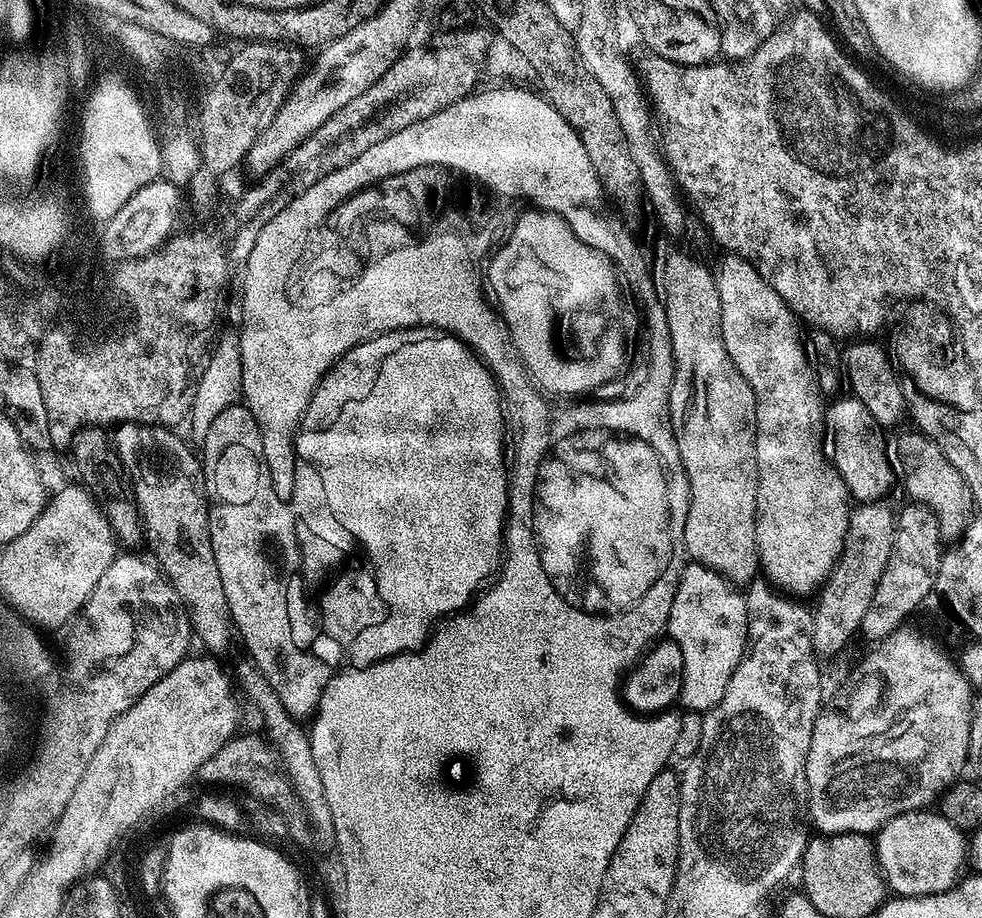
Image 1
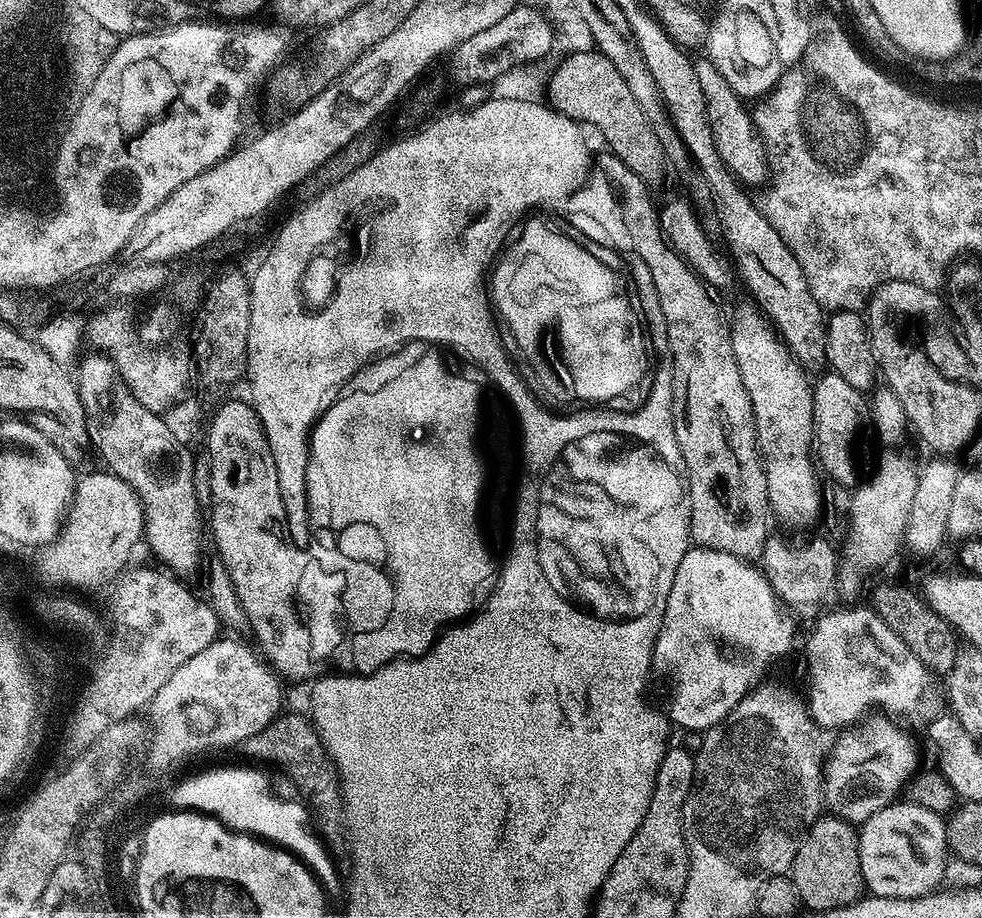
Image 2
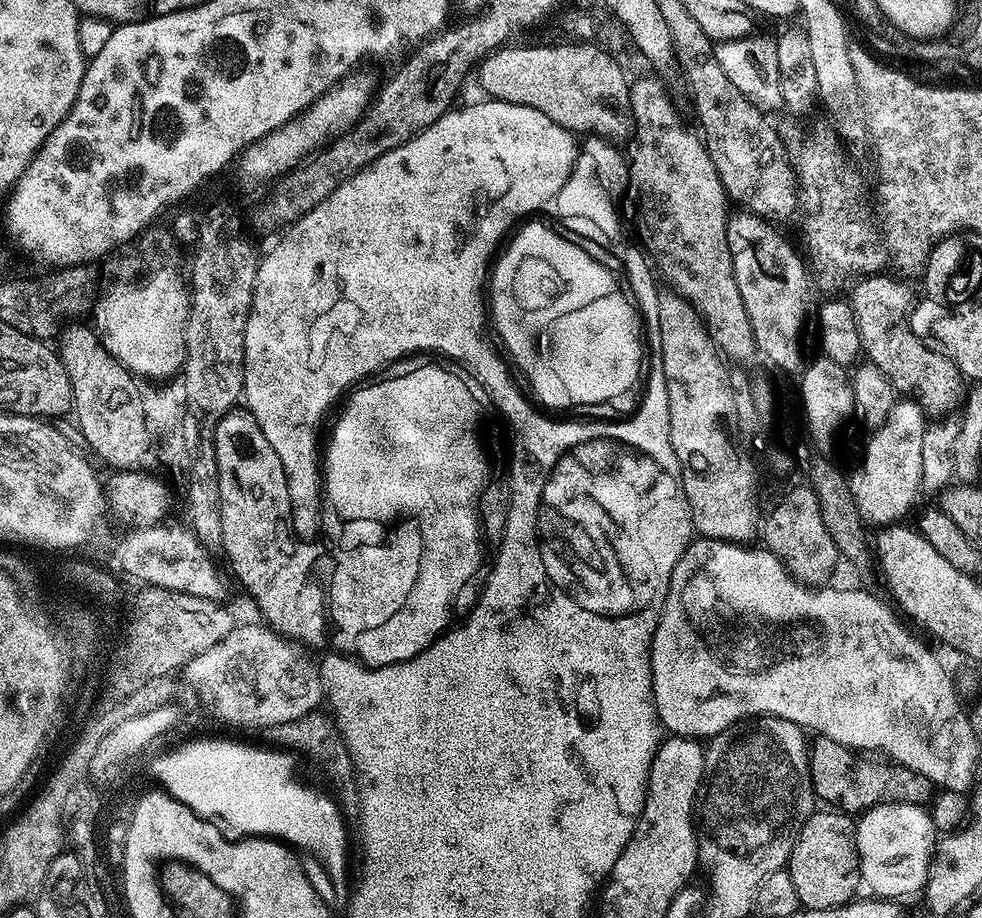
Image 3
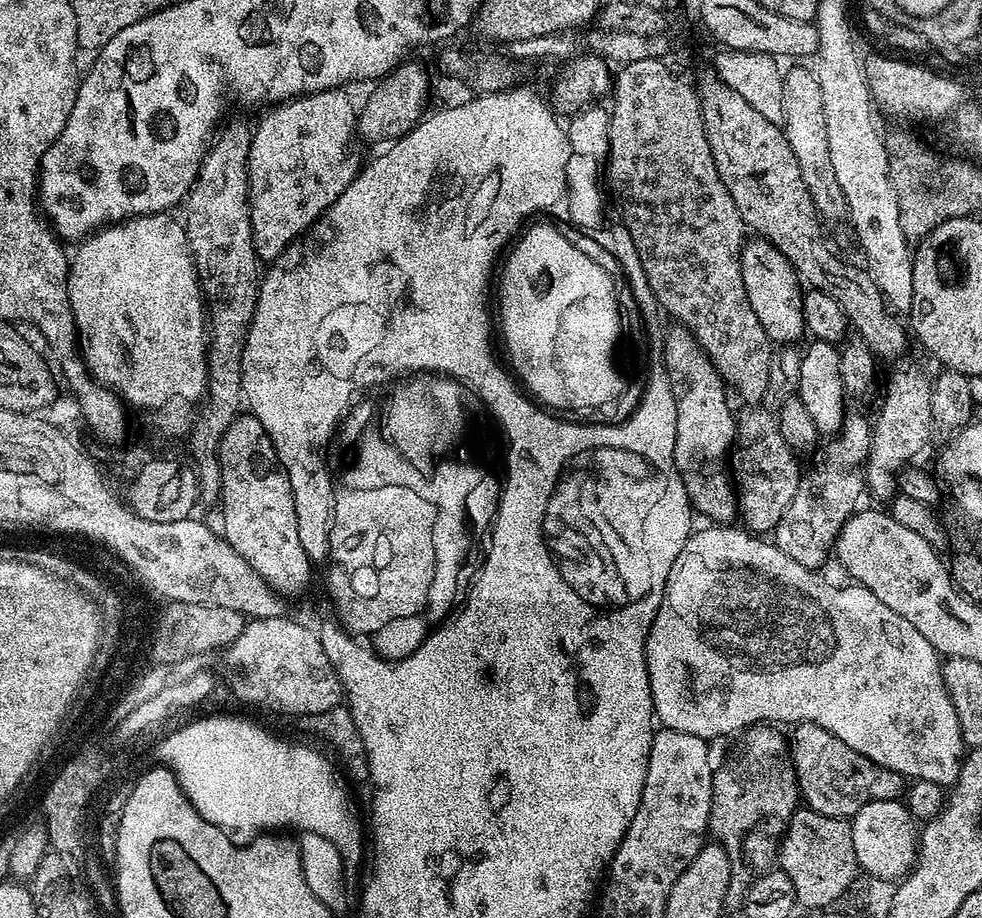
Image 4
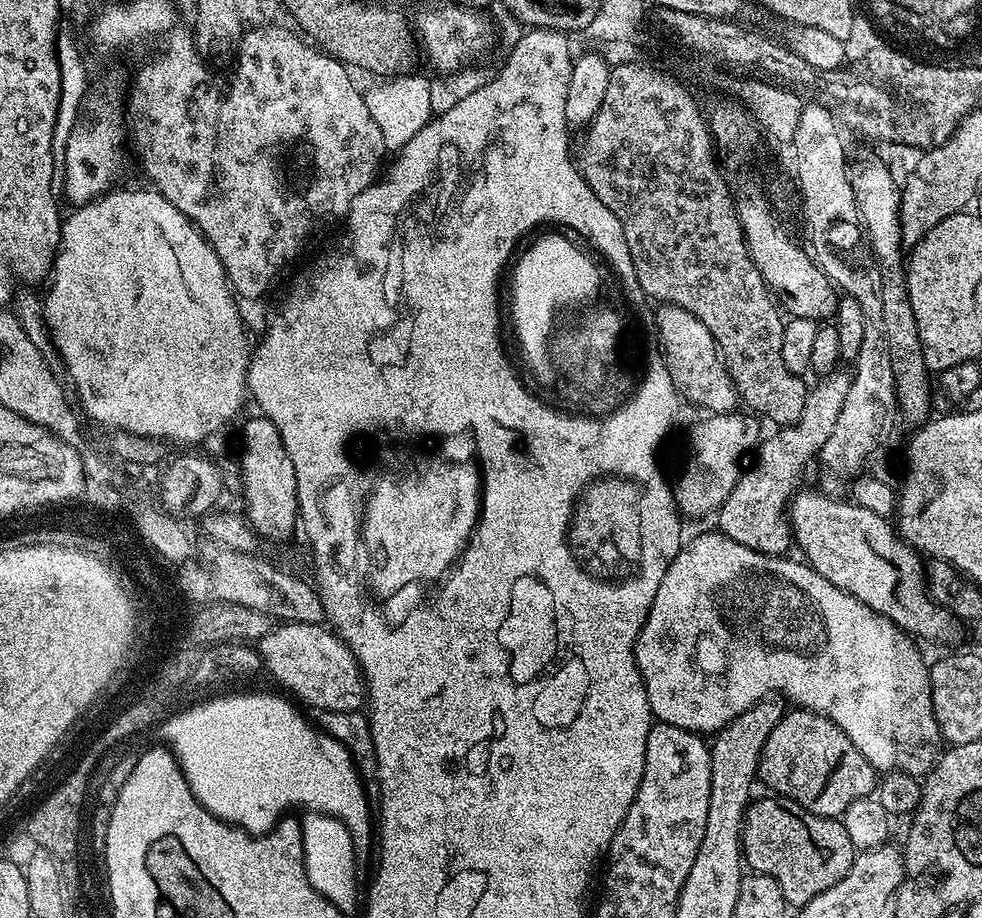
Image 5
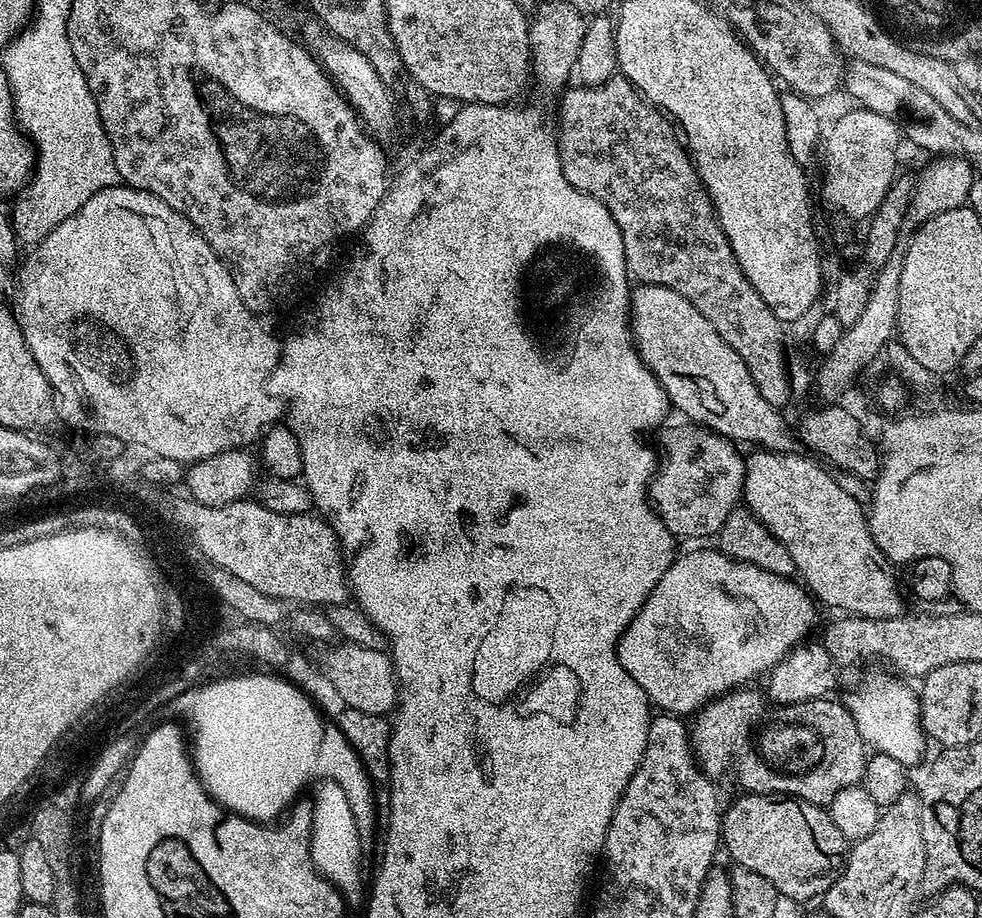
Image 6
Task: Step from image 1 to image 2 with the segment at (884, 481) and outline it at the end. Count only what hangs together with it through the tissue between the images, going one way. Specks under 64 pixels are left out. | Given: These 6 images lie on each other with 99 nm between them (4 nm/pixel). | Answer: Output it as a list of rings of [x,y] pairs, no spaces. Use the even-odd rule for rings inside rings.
[[[831,370],[825,371],[817,380],[820,381],[815,381],[812,390],[814,456],[823,475],[828,475],[833,485],[852,490],[858,484],[856,464],[852,461],[852,443],[855,442],[856,431],[860,428],[860,403],[863,400],[865,403],[866,396],[865,393],[854,390],[854,386],[846,382],[846,378]]]

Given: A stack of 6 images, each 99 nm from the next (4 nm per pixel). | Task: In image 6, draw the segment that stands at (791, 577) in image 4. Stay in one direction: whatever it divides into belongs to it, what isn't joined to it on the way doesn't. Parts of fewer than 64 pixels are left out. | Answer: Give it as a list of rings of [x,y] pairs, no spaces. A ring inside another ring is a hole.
[[[715,547],[712,548],[696,548],[693,552],[686,553],[685,556],[684,553],[677,555],[676,559],[672,561],[672,564],[666,570],[666,574],[662,574],[658,586],[654,586],[654,590],[646,598],[644,605],[638,610],[636,617],[628,623],[628,629],[620,635],[620,641],[616,647],[618,662],[622,662],[626,674],[630,674],[630,678],[634,678],[634,682],[638,682],[638,686],[642,686],[642,690],[648,695],[649,701],[661,713],[681,718],[691,717],[699,712],[704,705],[713,703],[717,698],[723,697],[741,686],[751,685],[748,683],[751,680],[758,679],[760,675],[763,677],[765,674],[771,673],[772,669],[793,648],[811,637],[808,635],[811,634],[812,627],[816,624],[816,608],[818,609],[818,604],[803,583],[786,576],[779,576],[770,570],[762,570],[758,566],[747,564],[741,560],[732,560],[725,552],[719,551]],[[884,672],[862,681],[856,692],[849,694],[846,707],[869,749],[885,752],[905,766],[913,766],[923,758],[926,745],[924,727],[920,725],[920,697],[907,679]]]

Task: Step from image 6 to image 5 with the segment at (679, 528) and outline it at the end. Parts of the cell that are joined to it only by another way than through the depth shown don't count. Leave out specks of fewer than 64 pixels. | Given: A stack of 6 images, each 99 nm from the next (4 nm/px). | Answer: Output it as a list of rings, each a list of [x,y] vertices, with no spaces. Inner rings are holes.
[[[744,410],[705,415],[690,430],[690,460],[674,495],[683,517],[700,518],[717,513],[729,498],[742,471],[742,456],[759,445],[763,437],[763,421],[759,415]]]

